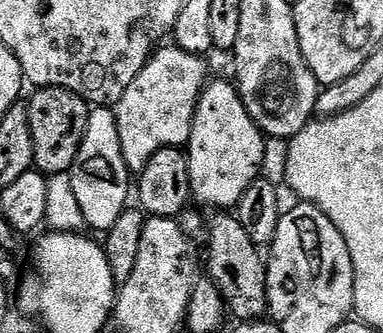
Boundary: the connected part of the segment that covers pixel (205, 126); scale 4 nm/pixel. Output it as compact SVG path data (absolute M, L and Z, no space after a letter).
M210 80L201 92L187 146L192 200L210 205L213 211L229 211L236 207L241 196L262 176L265 144L267 138L251 115L247 115L236 84L232 80Z

